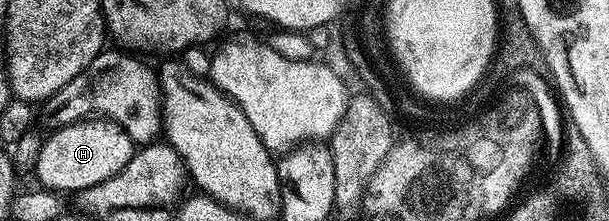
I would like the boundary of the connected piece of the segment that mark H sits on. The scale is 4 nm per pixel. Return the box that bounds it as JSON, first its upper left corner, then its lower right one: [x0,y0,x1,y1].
[37,118,135,194]

